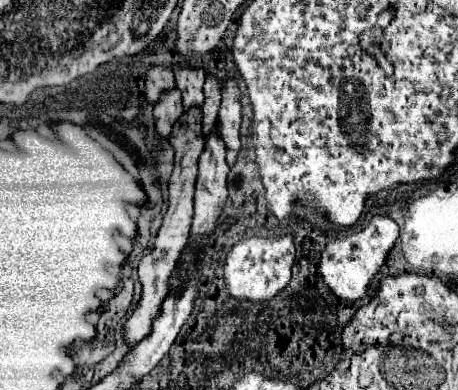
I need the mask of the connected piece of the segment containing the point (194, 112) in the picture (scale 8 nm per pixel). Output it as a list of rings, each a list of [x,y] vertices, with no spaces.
[[[198,107],[186,111],[182,115],[182,119],[174,125],[172,131],[172,139],[170,145],[176,151],[176,165],[172,171],[172,177],[168,181],[168,211],[164,215],[162,227],[156,235],[154,241],[154,249],[142,257],[140,265],[138,265],[138,279],[142,283],[142,299],[138,303],[138,307],[134,309],[134,313],[130,315],[130,319],[124,325],[124,339],[128,345],[128,351],[132,351],[144,337],[148,337],[148,333],[152,331],[152,323],[154,319],[160,315],[160,307],[164,297],[168,295],[168,281],[172,277],[172,271],[176,267],[176,261],[180,257],[180,253],[184,251],[186,243],[188,243],[188,233],[190,233],[190,225],[192,225],[192,201],[194,201],[194,185],[196,185],[196,177],[198,177],[198,157],[204,151],[204,137],[202,137],[202,111]]]

